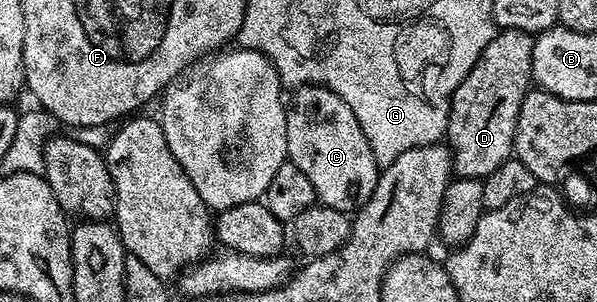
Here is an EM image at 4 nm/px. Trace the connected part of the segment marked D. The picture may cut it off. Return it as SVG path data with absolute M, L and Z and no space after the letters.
M500 30L452 93L446 145L452 151L452 169L459 177L486 179L494 168L513 157L518 108L533 85L533 41L533 35L521 30Z

